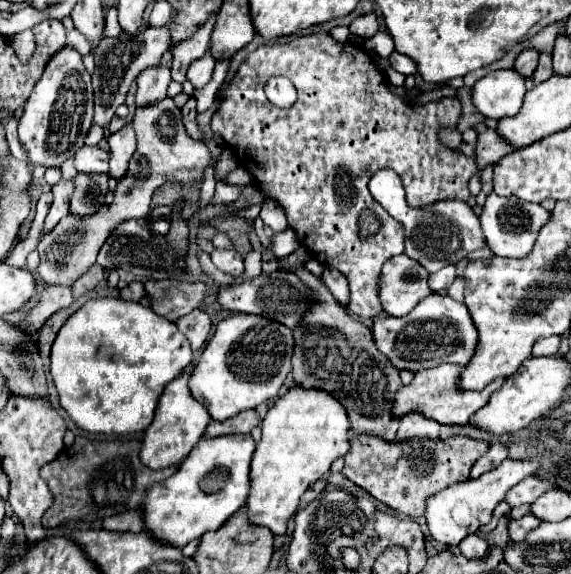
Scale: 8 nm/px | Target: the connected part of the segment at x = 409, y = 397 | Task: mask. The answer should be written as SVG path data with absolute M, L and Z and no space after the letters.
M438 365L434 369L424 369L418 371L414 381L410 385L406 385L404 389L400 389L396 393L396 401L394 401L394 415L406 415L410 411L420 411L426 417L432 417L440 423L448 423L448 425L466 425L470 421L470 417L482 409L486 405L486 401L490 399L490 395L494 391L498 391L504 385L504 379L496 379L494 383L490 383L488 387L484 387L482 391L464 391L458 385L458 375L462 373L460 365Z

